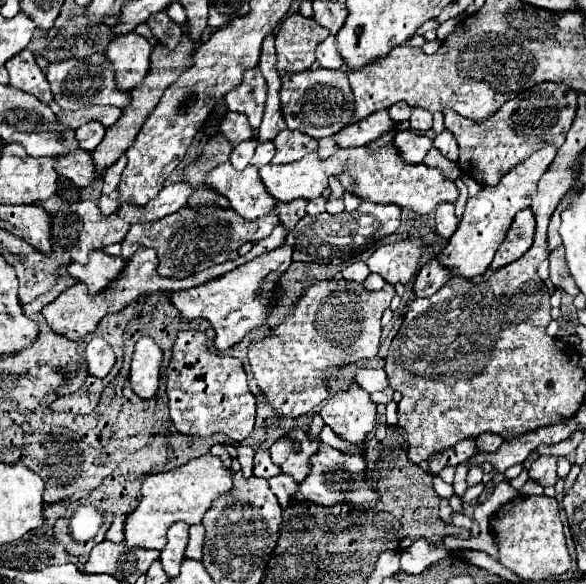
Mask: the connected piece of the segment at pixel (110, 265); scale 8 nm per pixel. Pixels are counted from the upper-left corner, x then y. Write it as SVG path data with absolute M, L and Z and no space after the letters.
M92 251L86 265L72 263L68 267L68 273L74 279L86 283L88 291L92 295L96 295L100 289L108 287L108 283L112 283L112 279L118 279L120 269L124 269L122 257L112 257L112 255L106 255L102 251Z

